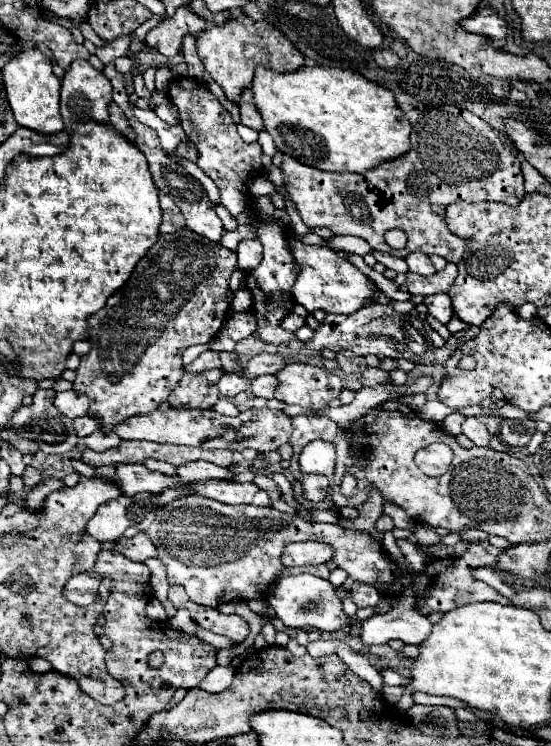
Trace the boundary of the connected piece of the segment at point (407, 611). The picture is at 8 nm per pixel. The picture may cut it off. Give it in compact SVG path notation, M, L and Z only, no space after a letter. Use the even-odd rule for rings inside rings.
M410 590L394 602L394 608L388 614L374 614L360 624L362 624L360 638L364 646L386 644L392 638L418 646L432 632L430 620L414 610L414 594Z

